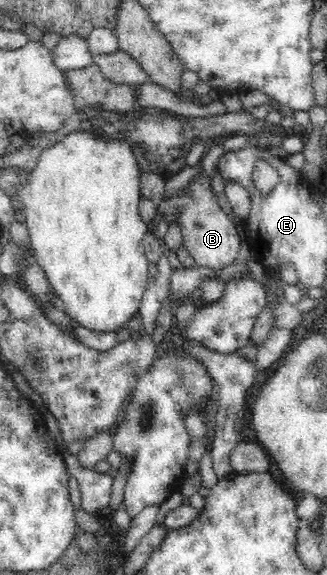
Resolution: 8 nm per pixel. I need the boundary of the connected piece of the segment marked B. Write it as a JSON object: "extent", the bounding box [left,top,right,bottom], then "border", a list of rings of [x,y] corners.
{"extent":[156,173,241,271],"border":[[[197,173],[182,189],[168,192],[165,198],[158,201],[156,207],[158,217],[163,214],[168,223],[176,220],[180,224],[183,248],[189,252],[196,266],[217,271],[235,262],[241,246],[241,236],[235,221],[219,206],[209,177]]]}

